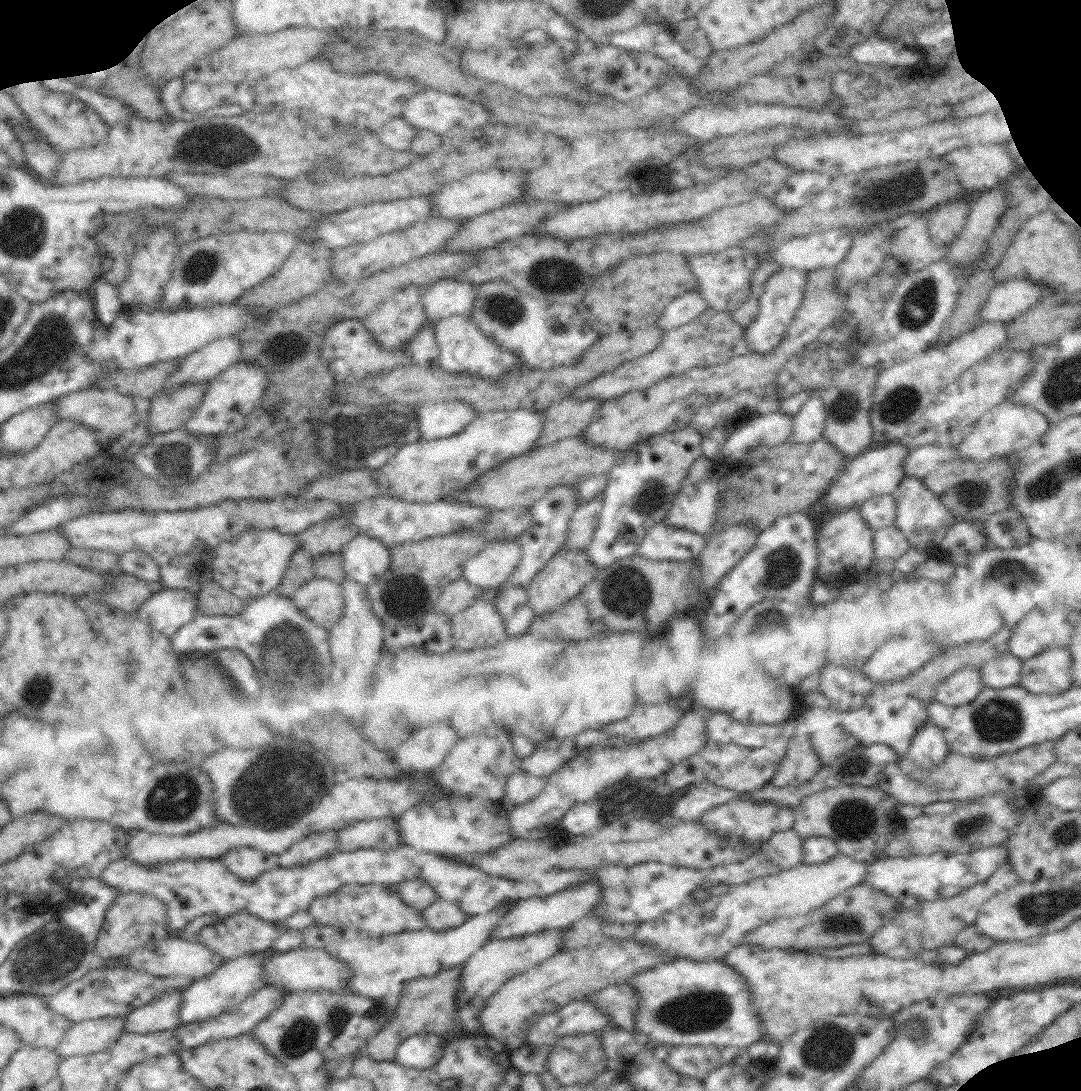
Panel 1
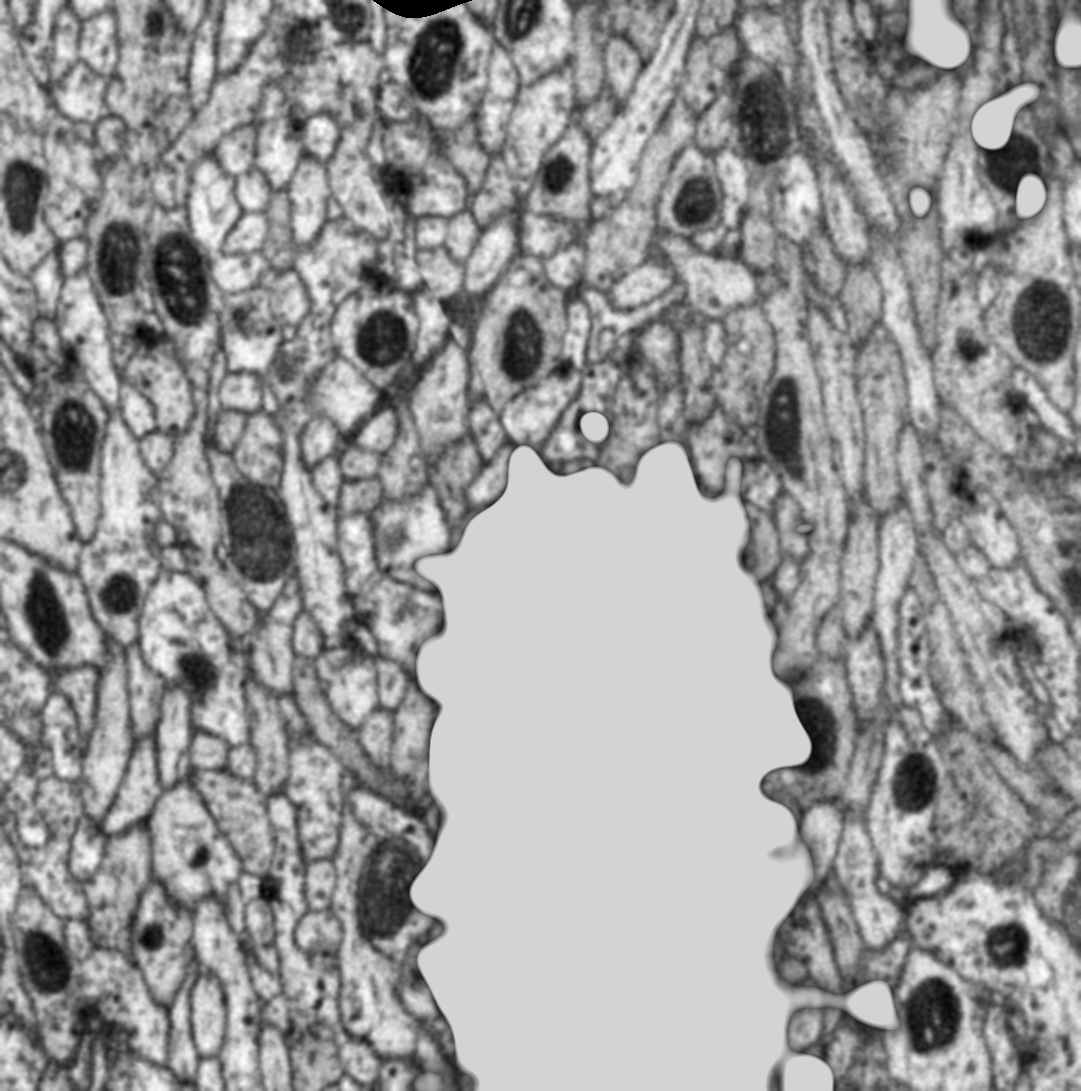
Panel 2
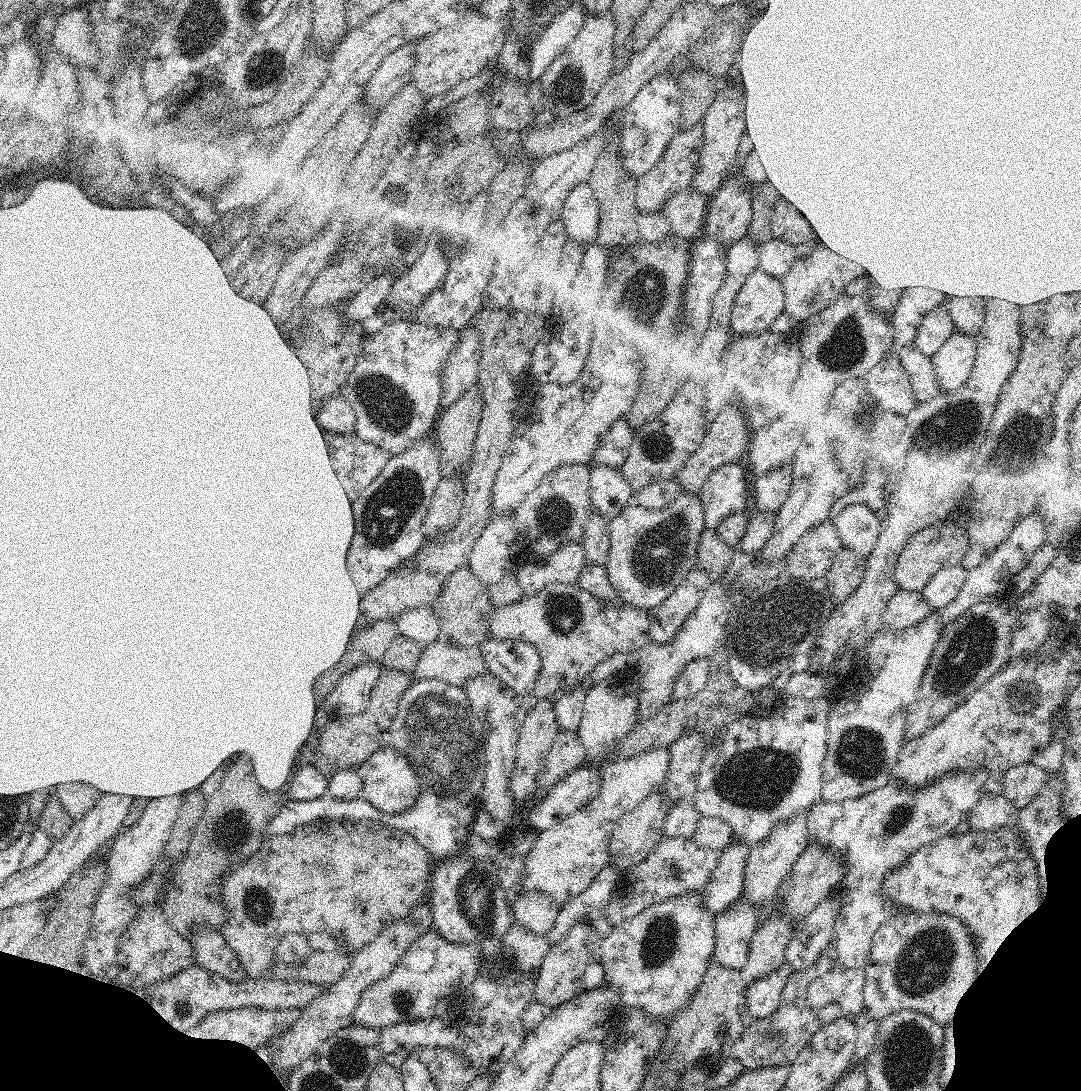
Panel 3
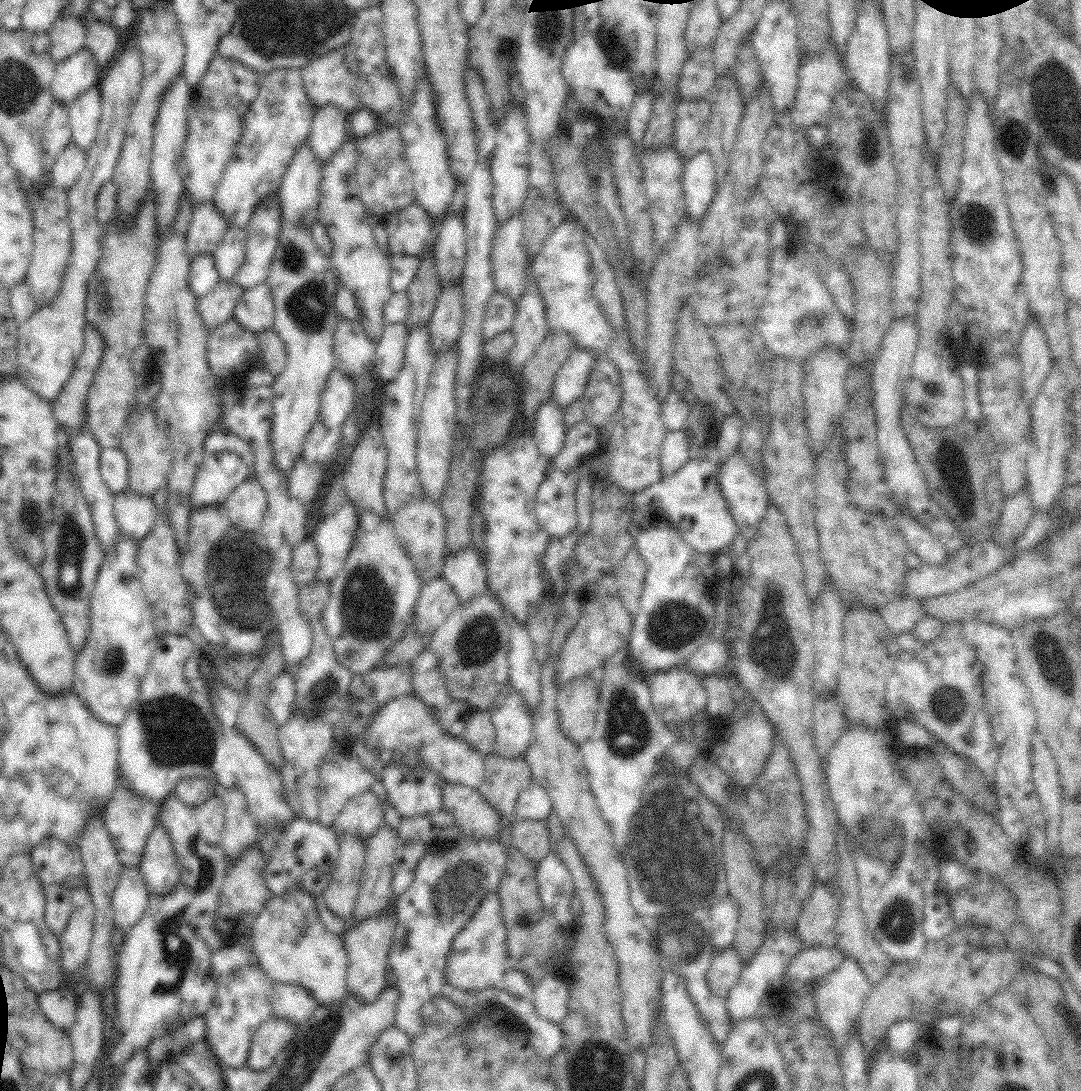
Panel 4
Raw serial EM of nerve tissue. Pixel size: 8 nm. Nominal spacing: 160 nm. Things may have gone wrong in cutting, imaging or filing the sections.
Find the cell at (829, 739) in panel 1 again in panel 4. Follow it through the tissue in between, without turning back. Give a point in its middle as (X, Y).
(220, 472)

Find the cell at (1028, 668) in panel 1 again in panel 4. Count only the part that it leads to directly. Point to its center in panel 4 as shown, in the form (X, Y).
(205, 230)

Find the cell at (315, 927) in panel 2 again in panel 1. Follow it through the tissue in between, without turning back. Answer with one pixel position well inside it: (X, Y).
(248, 864)

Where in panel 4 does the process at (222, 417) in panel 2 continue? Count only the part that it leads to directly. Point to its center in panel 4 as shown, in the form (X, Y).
(205, 524)

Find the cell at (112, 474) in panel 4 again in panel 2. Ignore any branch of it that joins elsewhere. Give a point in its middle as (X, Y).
(138, 415)

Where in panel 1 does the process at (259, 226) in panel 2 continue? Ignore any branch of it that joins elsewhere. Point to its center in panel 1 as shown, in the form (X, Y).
(961, 689)

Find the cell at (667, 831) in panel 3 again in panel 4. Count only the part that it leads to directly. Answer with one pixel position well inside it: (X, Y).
(209, 820)

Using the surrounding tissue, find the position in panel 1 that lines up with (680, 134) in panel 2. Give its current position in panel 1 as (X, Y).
(892, 280)

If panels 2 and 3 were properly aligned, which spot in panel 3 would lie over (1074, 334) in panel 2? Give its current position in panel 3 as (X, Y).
(170, 11)

